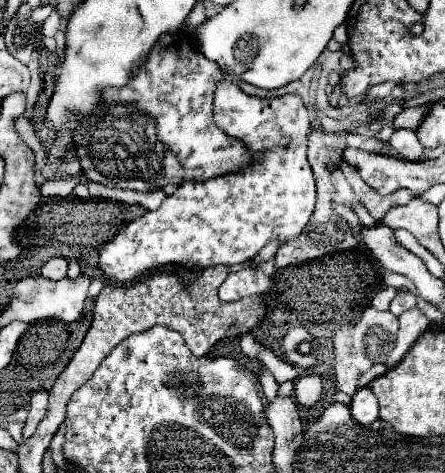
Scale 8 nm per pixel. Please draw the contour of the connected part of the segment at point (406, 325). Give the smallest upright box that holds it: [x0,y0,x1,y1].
[385,308,429,368]

